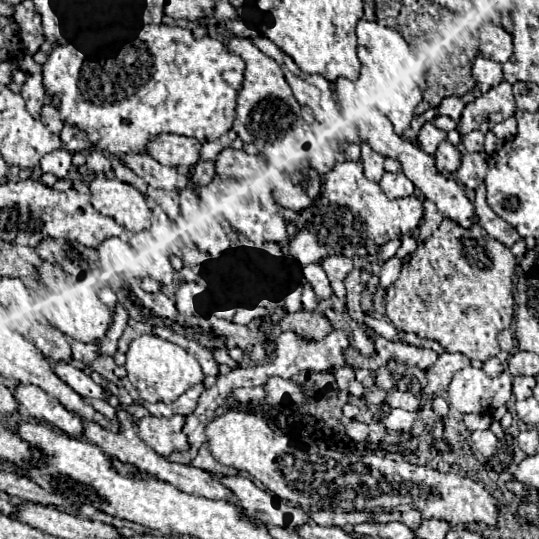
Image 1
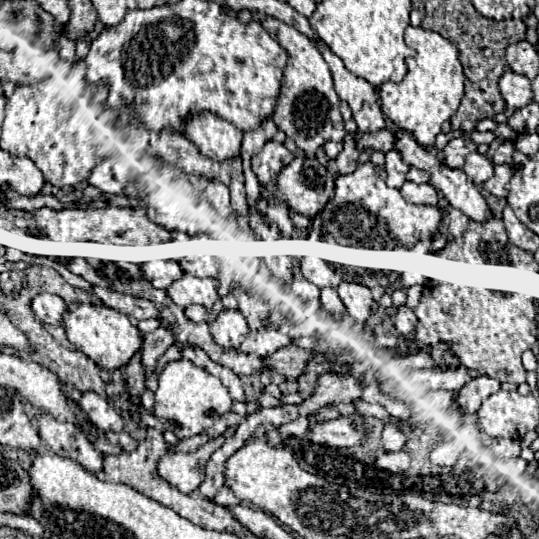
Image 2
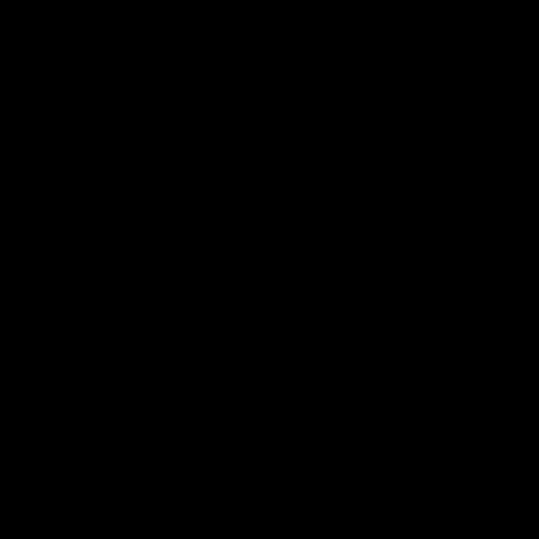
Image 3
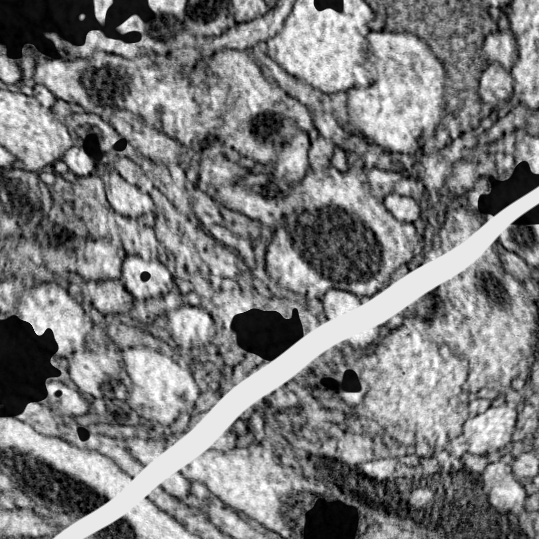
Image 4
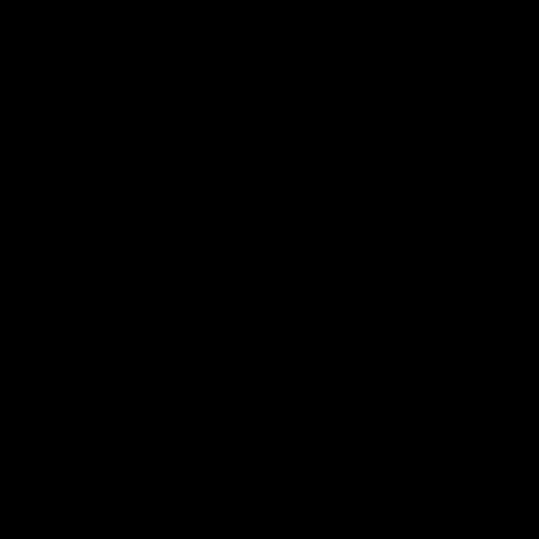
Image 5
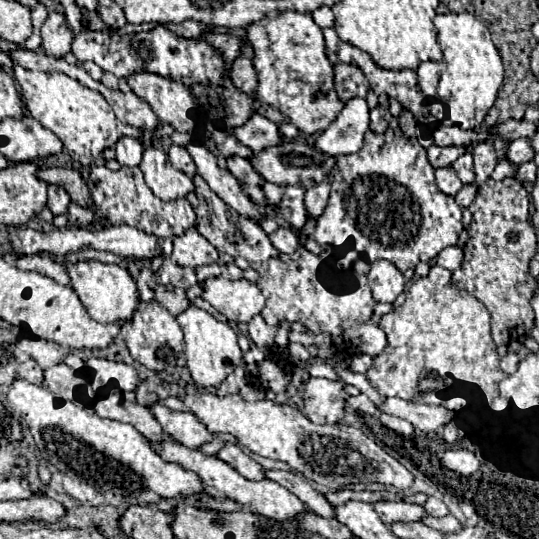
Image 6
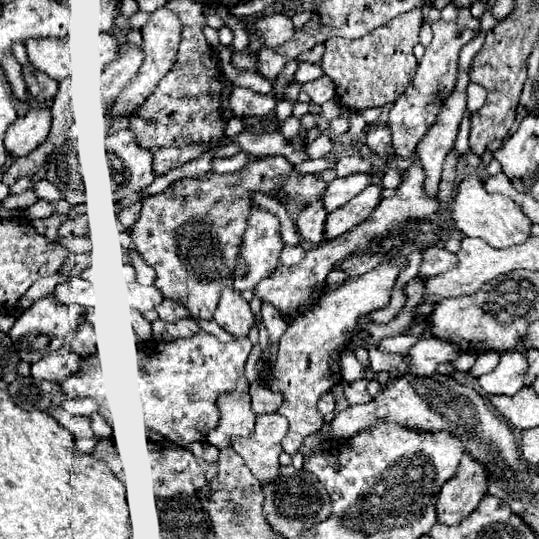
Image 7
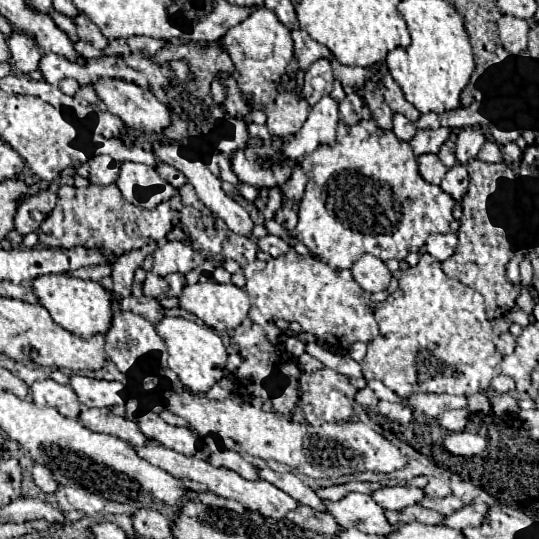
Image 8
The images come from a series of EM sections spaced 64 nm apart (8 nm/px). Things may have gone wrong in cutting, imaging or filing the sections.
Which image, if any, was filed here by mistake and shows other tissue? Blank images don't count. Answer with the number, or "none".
7

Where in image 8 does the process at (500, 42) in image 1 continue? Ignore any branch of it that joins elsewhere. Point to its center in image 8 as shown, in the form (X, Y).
(518, 1)

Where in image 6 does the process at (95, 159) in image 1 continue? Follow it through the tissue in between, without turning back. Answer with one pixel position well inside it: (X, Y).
(181, 160)

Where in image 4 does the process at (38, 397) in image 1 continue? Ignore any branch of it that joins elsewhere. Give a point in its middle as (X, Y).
(42, 417)

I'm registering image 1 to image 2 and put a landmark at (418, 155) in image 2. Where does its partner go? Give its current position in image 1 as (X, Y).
(395, 145)

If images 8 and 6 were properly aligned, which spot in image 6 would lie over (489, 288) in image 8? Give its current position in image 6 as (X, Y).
(498, 305)

